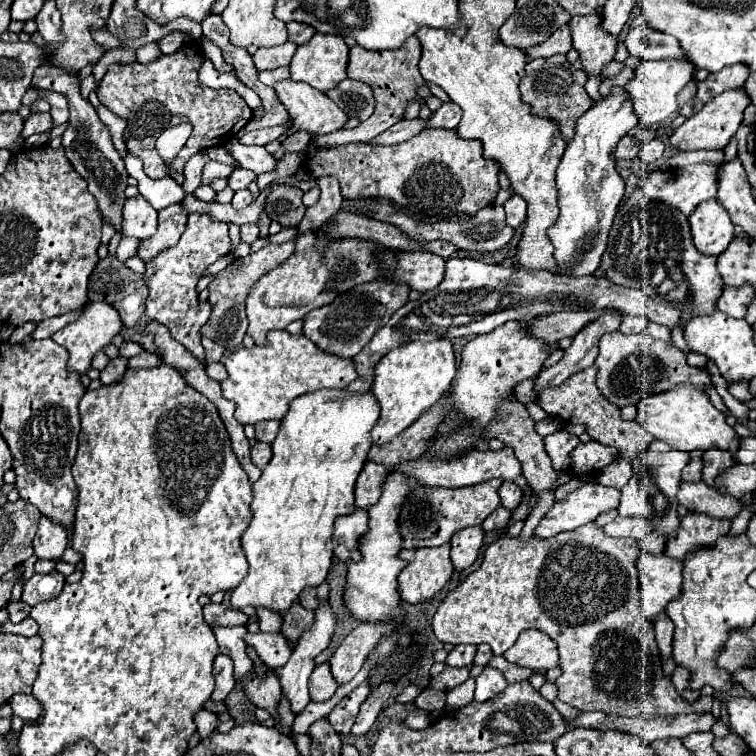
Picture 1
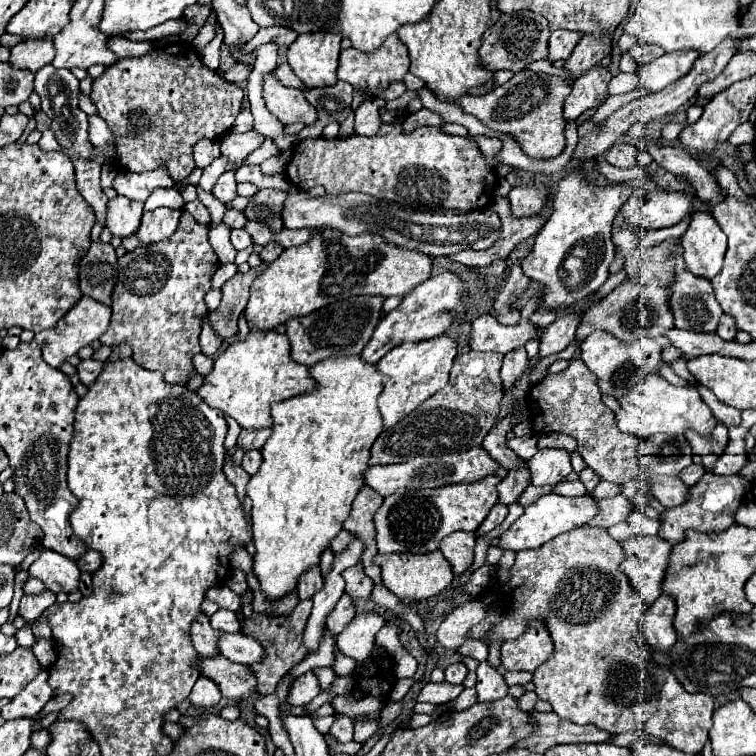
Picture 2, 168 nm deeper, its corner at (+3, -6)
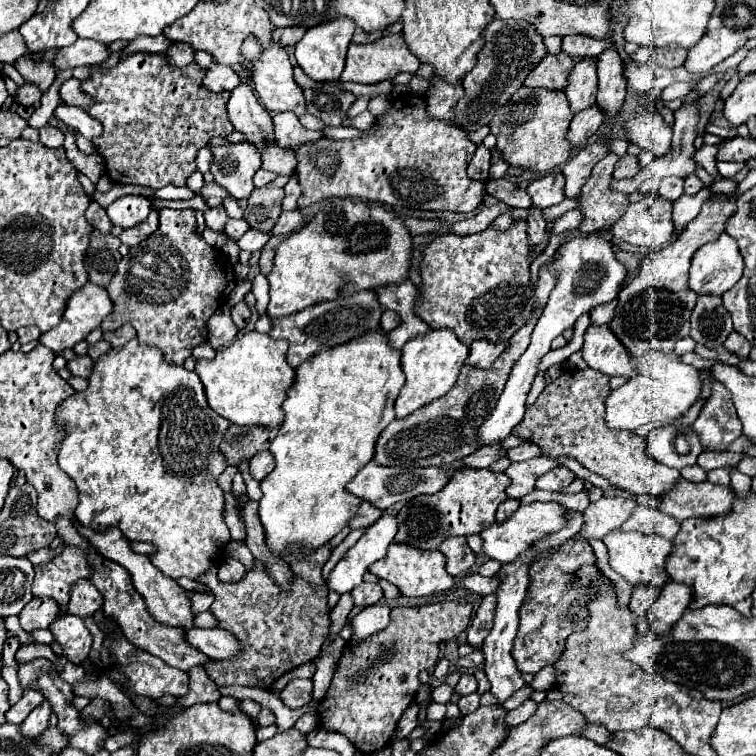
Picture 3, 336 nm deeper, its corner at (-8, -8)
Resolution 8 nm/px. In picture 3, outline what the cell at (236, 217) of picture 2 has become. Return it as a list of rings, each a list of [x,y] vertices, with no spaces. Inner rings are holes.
[[[227,219],[223,231],[225,231],[225,235],[229,235],[233,239],[241,239],[247,229],[249,229],[249,225],[243,219]]]

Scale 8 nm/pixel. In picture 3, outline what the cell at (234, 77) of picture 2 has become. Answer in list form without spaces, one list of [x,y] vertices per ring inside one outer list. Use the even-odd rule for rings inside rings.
[[[211,65],[207,75],[203,77],[203,87],[209,91],[231,91],[235,85],[239,85],[239,77],[231,67],[225,65]]]

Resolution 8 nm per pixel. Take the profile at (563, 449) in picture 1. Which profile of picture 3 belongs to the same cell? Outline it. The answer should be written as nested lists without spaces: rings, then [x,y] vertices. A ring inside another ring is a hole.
[[[557,467],[545,475],[541,475],[535,483],[535,489],[547,489],[547,491],[563,491],[571,481],[575,479],[575,473],[571,473],[567,467]]]

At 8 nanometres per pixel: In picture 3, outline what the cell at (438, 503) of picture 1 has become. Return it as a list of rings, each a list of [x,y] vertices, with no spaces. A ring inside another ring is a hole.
[[[461,469],[449,483],[433,495],[421,495],[411,499],[399,513],[399,531],[395,543],[405,543],[417,549],[437,549],[439,543],[453,535],[473,535],[483,529],[483,525],[495,523],[495,511],[499,503],[507,499],[505,487],[509,479],[505,473],[493,473],[491,469]]]

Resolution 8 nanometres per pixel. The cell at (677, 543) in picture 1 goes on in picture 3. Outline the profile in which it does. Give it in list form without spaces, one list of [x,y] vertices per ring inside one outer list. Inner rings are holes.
[[[681,479],[667,495],[655,497],[655,509],[675,517],[679,523],[687,517],[715,517],[731,511],[733,489],[729,485],[713,485],[709,481],[691,483]]]

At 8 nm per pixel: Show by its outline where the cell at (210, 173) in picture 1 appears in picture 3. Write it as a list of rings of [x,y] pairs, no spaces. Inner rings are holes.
[[[277,113],[273,117],[273,125],[275,125],[275,137],[283,149],[301,145],[305,141],[315,141],[319,139],[319,135],[323,135],[321,131],[305,129],[293,113]]]

